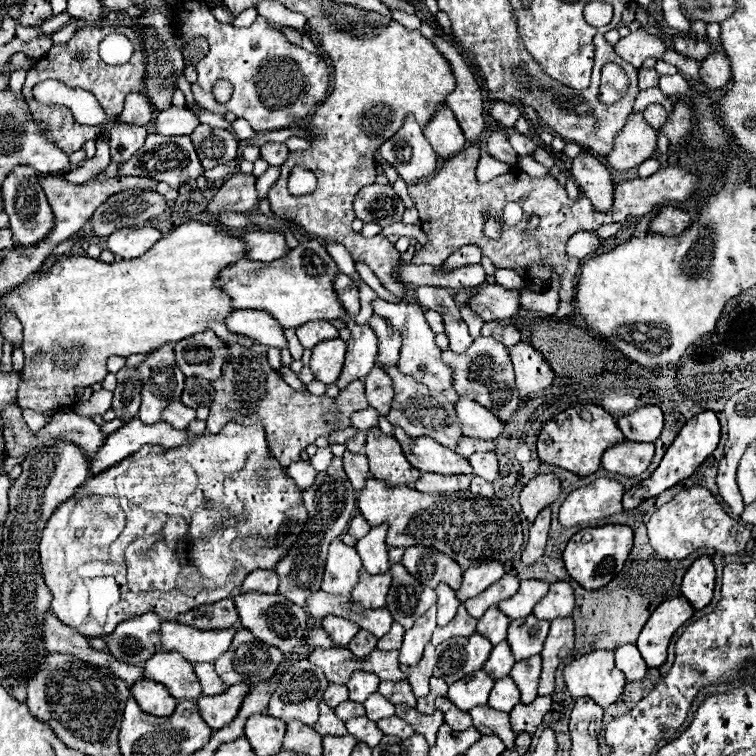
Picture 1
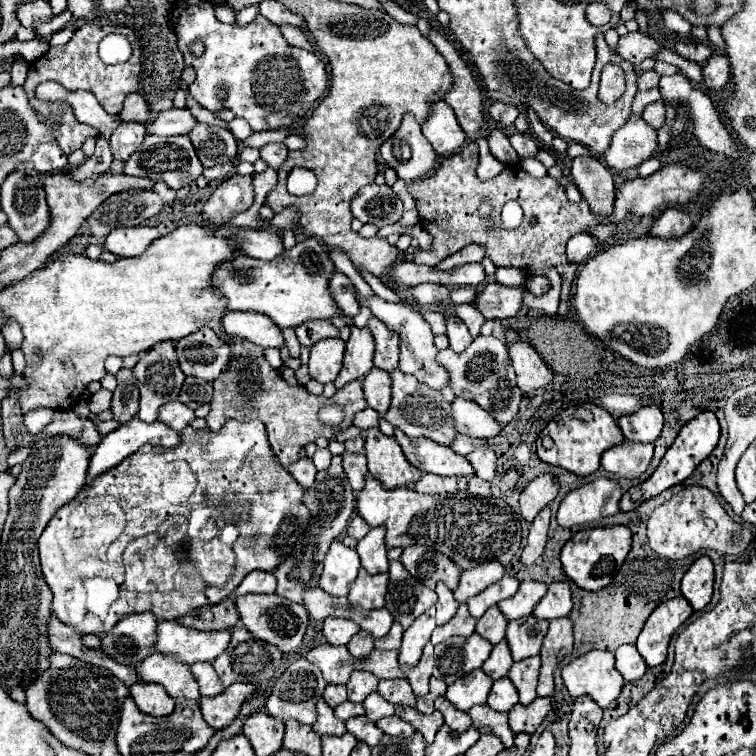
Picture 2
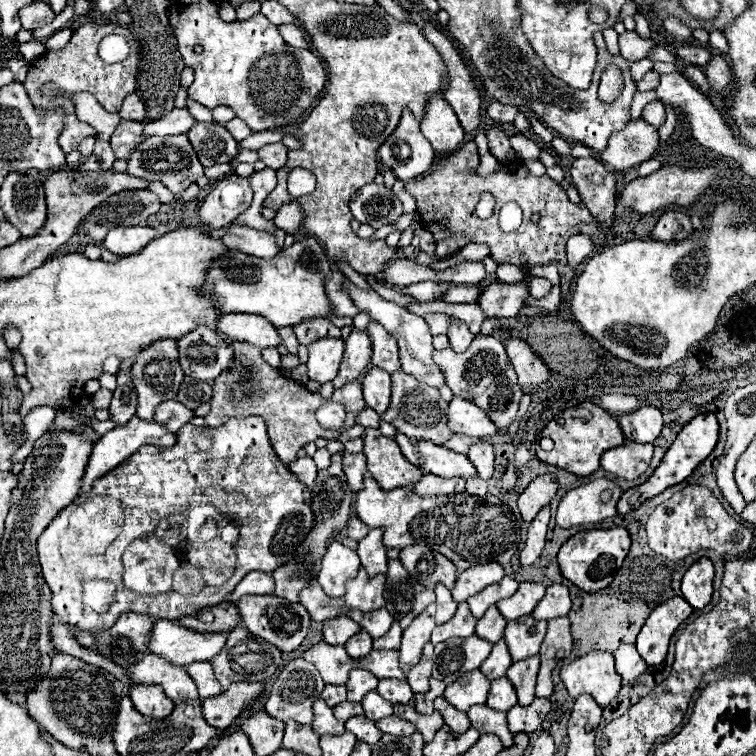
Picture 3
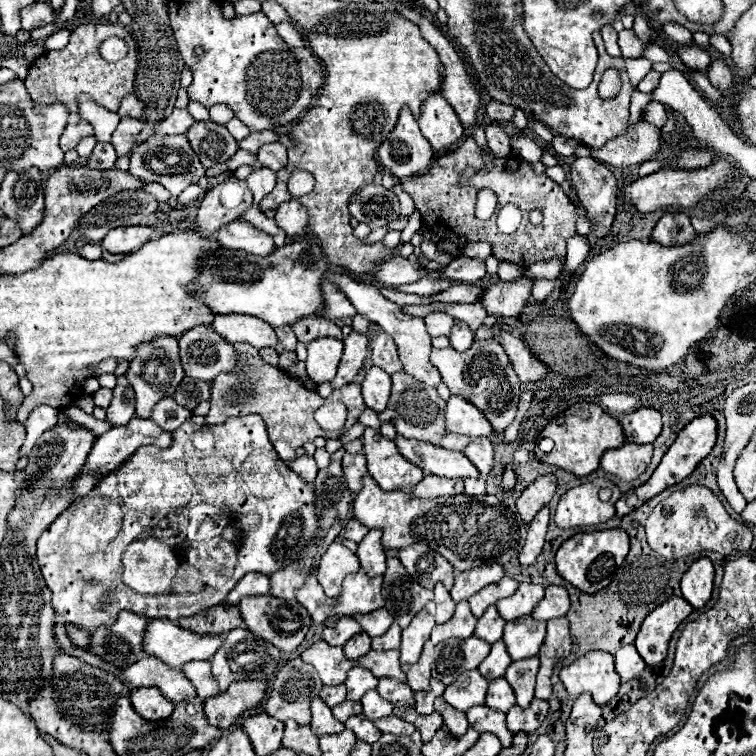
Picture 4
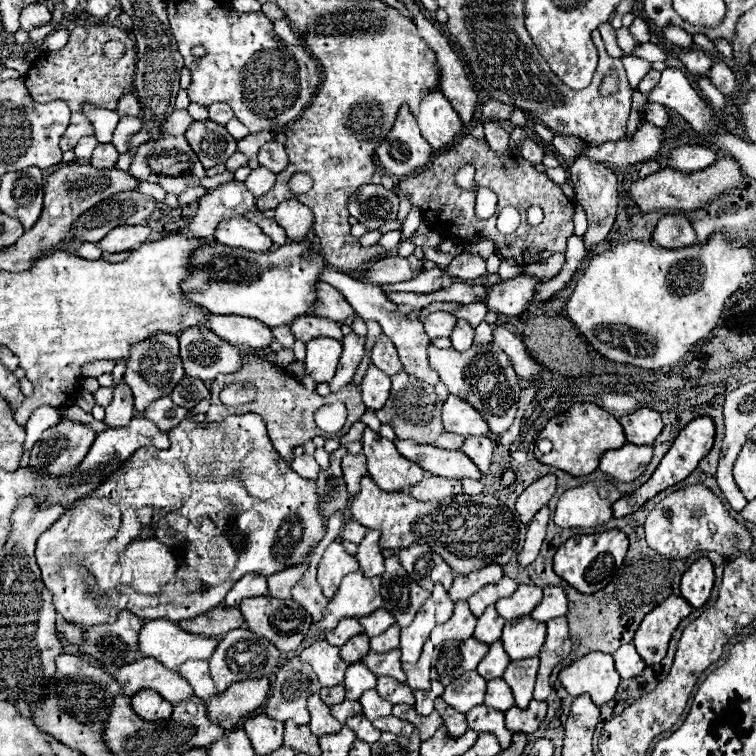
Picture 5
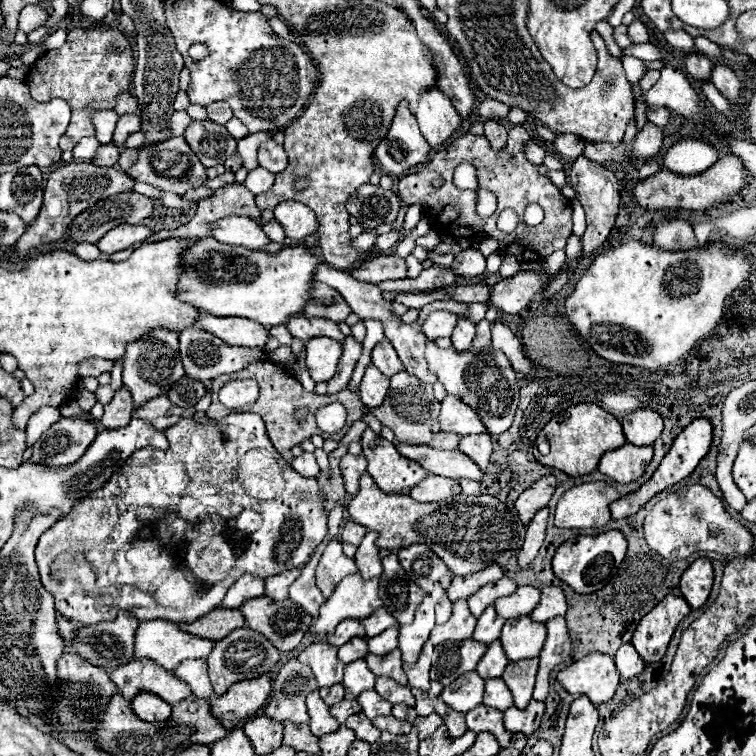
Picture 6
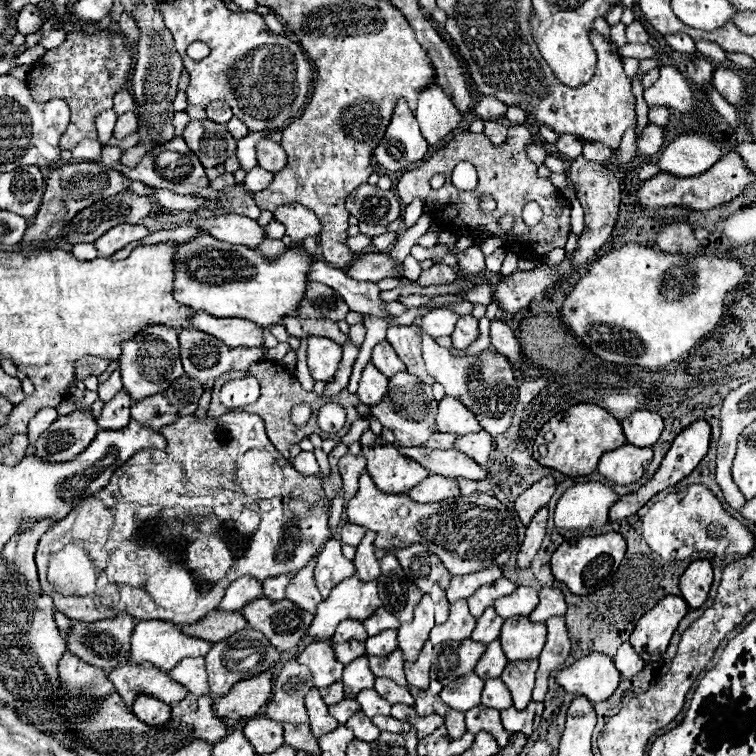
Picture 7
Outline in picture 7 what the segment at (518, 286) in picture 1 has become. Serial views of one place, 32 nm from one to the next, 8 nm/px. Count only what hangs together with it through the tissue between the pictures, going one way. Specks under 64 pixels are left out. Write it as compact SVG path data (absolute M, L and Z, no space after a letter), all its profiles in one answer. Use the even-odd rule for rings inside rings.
M506 254L500 274L502 274L504 278L508 278L508 276L512 276L516 270L518 270L518 258L516 258L516 254Z

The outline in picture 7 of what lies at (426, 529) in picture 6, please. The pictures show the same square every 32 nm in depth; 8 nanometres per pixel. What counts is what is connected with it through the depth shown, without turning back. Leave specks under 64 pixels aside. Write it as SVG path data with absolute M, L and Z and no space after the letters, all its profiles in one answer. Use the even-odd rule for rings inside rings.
M364 474L356 496L346 504L348 522L360 524L376 532L374 546L396 550L410 544L426 544L450 570L452 576L472 574L490 566L502 566L510 558L510 538L514 528L514 514L494 496L472 494L448 498L448 502L420 504L404 494L380 492L372 478Z

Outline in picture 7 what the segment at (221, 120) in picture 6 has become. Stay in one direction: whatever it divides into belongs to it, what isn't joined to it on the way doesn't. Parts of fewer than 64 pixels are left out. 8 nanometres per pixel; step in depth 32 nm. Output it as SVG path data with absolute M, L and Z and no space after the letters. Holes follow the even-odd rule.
M212 102L212 104L208 104L206 114L208 114L210 120L214 120L218 124L226 124L234 116L232 110L230 110L230 106L224 104L224 102Z

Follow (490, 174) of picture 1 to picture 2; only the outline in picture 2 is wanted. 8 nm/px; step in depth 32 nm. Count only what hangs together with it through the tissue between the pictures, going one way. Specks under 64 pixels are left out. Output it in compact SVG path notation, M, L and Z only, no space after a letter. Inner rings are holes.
M478 138L476 144L478 144L478 148L480 148L480 164L478 164L476 174L478 174L478 178L480 178L482 182L486 182L486 180L490 180L490 178L494 178L494 176L498 176L498 174L502 174L502 172L508 168L506 164L502 164L502 162L498 162L496 158L490 156L488 144L486 144L484 138Z

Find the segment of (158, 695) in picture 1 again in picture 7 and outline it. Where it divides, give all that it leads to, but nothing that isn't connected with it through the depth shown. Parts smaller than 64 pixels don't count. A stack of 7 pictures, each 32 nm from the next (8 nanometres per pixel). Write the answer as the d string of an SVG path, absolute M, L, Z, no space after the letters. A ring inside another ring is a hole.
M142 694L140 698L134 700L132 704L132 712L136 714L136 718L140 718L146 724L166 724L170 718L170 706L160 702L158 698L146 696Z

